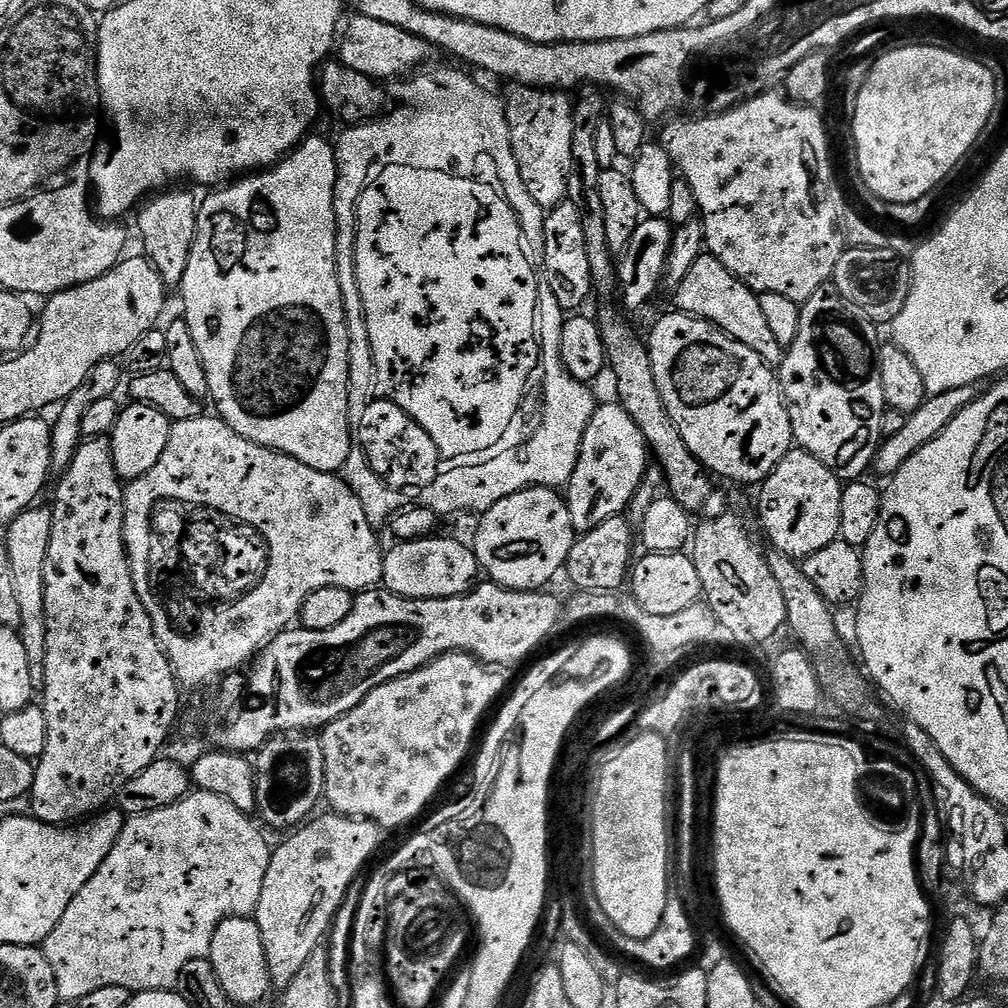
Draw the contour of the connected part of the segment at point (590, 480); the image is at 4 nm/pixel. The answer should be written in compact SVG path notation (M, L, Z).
M619 402L601 403L596 413L590 418L586 430L579 437L578 462L574 466L574 474L566 485L566 499L570 510L570 522L576 533L583 534L594 530L594 526L606 522L606 518L621 515L631 505L638 486L644 480L644 473L650 467L648 443L642 438L642 430L634 426L634 418L626 414Z

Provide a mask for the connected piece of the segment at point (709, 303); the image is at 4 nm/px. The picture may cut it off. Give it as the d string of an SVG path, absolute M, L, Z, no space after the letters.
M705 254L690 266L690 274L682 278L682 282L674 290L676 296L675 307L689 316L698 316L701 320L708 320L717 328L722 329L726 335L733 336L738 342L750 346L769 366L778 366L784 361L785 349L778 346L774 339L770 325L762 314L760 296L747 288L741 280L720 260L715 260L711 254Z

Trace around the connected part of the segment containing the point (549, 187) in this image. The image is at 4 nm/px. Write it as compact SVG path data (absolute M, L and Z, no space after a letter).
M527 86L513 87L513 92L506 96L508 109L508 129L510 142L514 150L514 158L518 158L518 170L522 170L522 182L526 182L526 190L534 197L534 202L546 210L557 208L568 198L568 183L574 158L574 107L571 99L567 100L565 93L551 88L530 88Z

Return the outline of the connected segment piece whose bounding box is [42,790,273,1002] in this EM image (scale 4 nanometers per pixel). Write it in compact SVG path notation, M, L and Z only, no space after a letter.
M199 790L185 796L174 806L166 806L162 810L154 810L141 816L127 817L118 842L114 842L114 850L106 854L106 862L102 862L94 878L90 878L90 882L86 882L86 886L78 890L74 902L66 906L66 914L62 914L62 922L58 922L58 926L54 926L54 930L50 930L50 934L44 939L42 951L46 962L50 962L50 970L54 970L61 1001L79 1002L82 998L86 998L86 994L92 993L93 990L102 990L105 986L126 986L133 994L175 989L178 974L182 966L186 966L186 962L208 957L210 942L214 942L214 930L221 922L231 916L251 917L258 906L258 898L262 898L262 882L266 882L266 870L270 866L270 858L273 854L273 849L270 844L268 848L263 834L258 829L252 828L252 819L249 813L238 810L238 806L226 802L226 798Z

